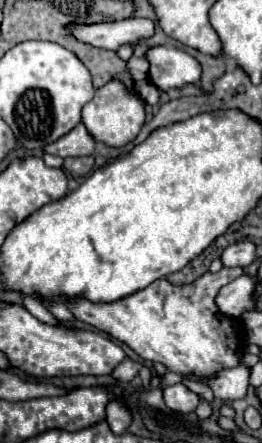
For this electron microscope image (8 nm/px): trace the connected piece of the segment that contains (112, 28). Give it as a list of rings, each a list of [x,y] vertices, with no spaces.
[[[124,19],[110,23],[68,23],[66,29],[72,37],[82,43],[100,47],[100,49],[118,49],[120,45],[136,43],[142,37],[154,33],[154,23],[150,19]]]

